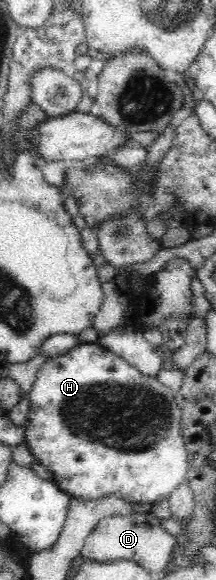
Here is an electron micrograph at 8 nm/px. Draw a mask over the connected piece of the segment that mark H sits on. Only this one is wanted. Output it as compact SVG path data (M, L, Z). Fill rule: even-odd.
M98 342L80 343L72 350L52 358L49 358L37 371L36 380L29 391L29 412L24 424L25 441L35 461L42 464L54 476L54 483L63 492L72 498L85 502L97 501L100 498L118 496L136 509L147 509L154 503L168 499L168 496L178 486L187 481L187 451L181 432L181 410L176 402L176 393L164 386L156 377L151 377L140 372L135 366L127 363L120 355L116 355L110 349L104 348Z

